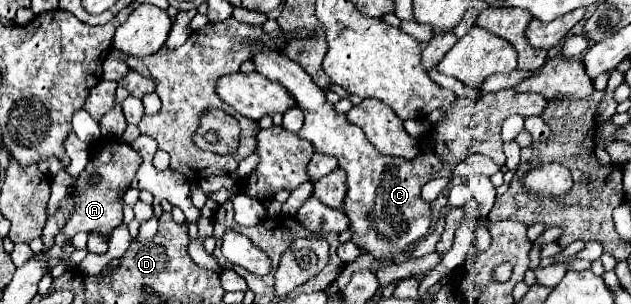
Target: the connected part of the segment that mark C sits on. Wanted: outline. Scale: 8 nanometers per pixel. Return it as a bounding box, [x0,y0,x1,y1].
[252,45,546,261]

